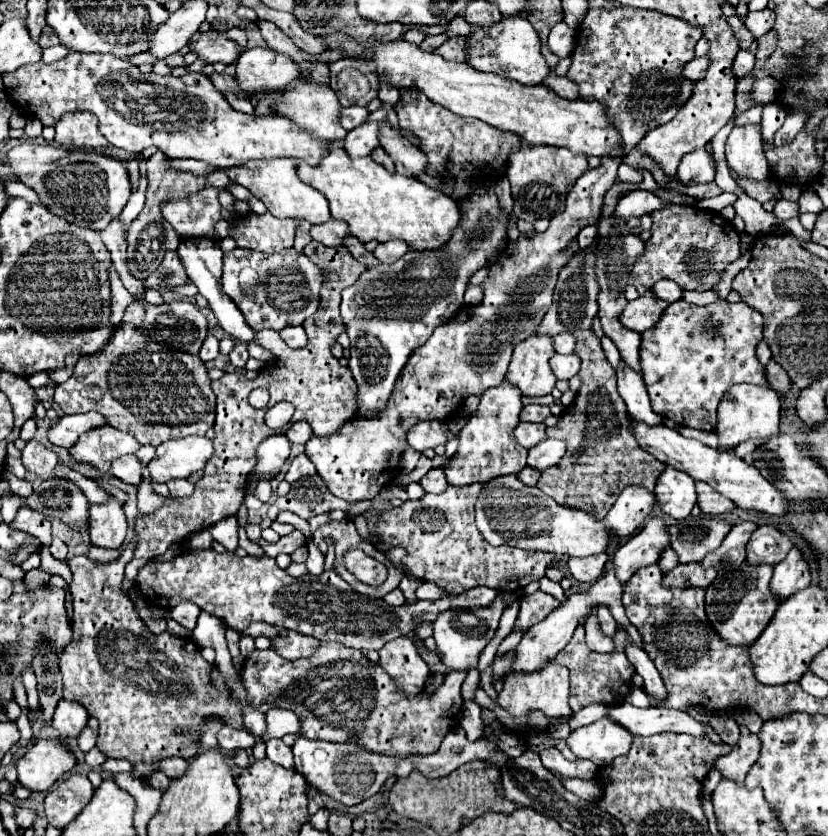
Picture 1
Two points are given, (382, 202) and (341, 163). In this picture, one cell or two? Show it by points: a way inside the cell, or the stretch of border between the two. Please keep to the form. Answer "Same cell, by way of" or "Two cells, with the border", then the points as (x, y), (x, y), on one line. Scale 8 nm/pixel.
Same cell, by way of (380, 202)

